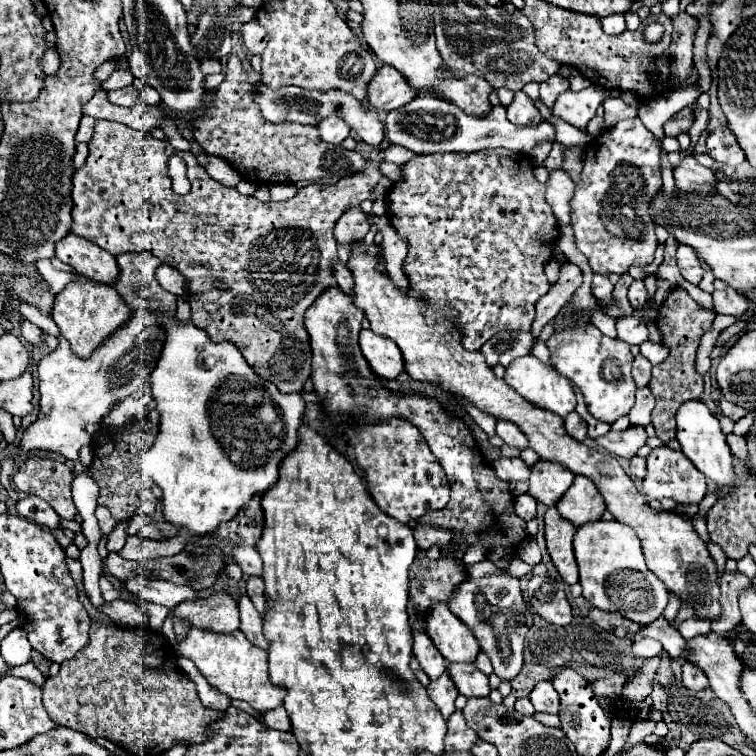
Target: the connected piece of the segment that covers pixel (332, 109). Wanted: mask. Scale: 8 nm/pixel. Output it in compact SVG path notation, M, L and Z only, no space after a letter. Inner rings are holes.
M255 84L257 94L255 94L255 102L261 108L261 114L265 116L265 120L269 122L301 122L301 124L319 124L321 120L325 120L331 114L339 114L339 118L343 118L351 130L355 130L355 134L367 142L369 146L379 146L383 142L383 122L379 118L377 112L373 112L369 106L361 104L359 100L355 100L351 94L345 92L313 92L313 90L305 90L305 88L297 88L297 86L285 86L281 90L271 90L265 84Z

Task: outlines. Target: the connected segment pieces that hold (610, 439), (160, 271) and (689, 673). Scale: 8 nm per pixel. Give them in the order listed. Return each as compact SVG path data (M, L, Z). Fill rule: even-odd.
M629 426L623 432L609 430L605 436L595 438L595 442L601 444L607 452L627 460L631 460L637 454L637 450L645 444L645 440L647 440L647 432L643 426Z
M161 264L155 272L155 278L157 282L161 284L163 290L175 294L175 296L185 296L187 294L187 284L185 284L185 278L171 266L167 264Z
M683 664L681 668L683 668L683 684L685 684L689 690L699 692L699 690L703 690L703 688L709 686L707 676L705 676L699 668L695 668L693 664Z

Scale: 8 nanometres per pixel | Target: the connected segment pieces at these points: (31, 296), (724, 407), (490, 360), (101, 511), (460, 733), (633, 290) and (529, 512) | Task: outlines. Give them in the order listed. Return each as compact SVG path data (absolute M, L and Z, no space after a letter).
M21 276L11 280L11 288L21 298L21 302L39 308L43 314L51 314L55 298L49 294L45 280L37 282L35 276Z
M719 396L717 398L717 404L719 404L719 408L721 408L721 412L727 416L727 418L731 418L731 420L739 420L739 418L743 418L745 414L747 414L747 410L745 408L739 408L737 404L733 404L733 402L729 402L729 400L725 400L723 396Z
M499 332L499 336L493 336L493 340L483 344L481 352L489 366L507 366L511 360L529 354L533 340L535 338L531 332Z
M97 506L95 516L97 516L97 520L99 520L99 528L101 528L103 536L109 538L109 534L111 534L111 532L115 530L115 526L117 526L117 522L115 522L113 516L111 516L111 512L109 512L105 506Z
M457 710L449 720L447 720L447 734L445 734L445 748L447 750L469 750L473 742L479 740L475 730L471 730L465 720L461 710Z
M635 280L635 282L631 284L631 288L629 288L627 298L629 298L629 302L631 302L631 306L633 306L635 310L643 308L643 306L647 304L647 290L645 290L645 284L643 284L641 280Z
M523 494L523 496L517 496L517 498L515 498L513 510L515 510L515 514L517 514L521 520L525 520L525 522L533 520L533 518L535 518L535 508L537 508L537 502L535 502L535 498L529 496L529 494Z

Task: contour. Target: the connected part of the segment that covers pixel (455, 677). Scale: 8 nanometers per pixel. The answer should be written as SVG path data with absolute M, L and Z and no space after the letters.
M449 664L447 672L451 680L455 682L455 688L465 698L477 698L477 696L489 696L489 678L477 670L475 664Z

